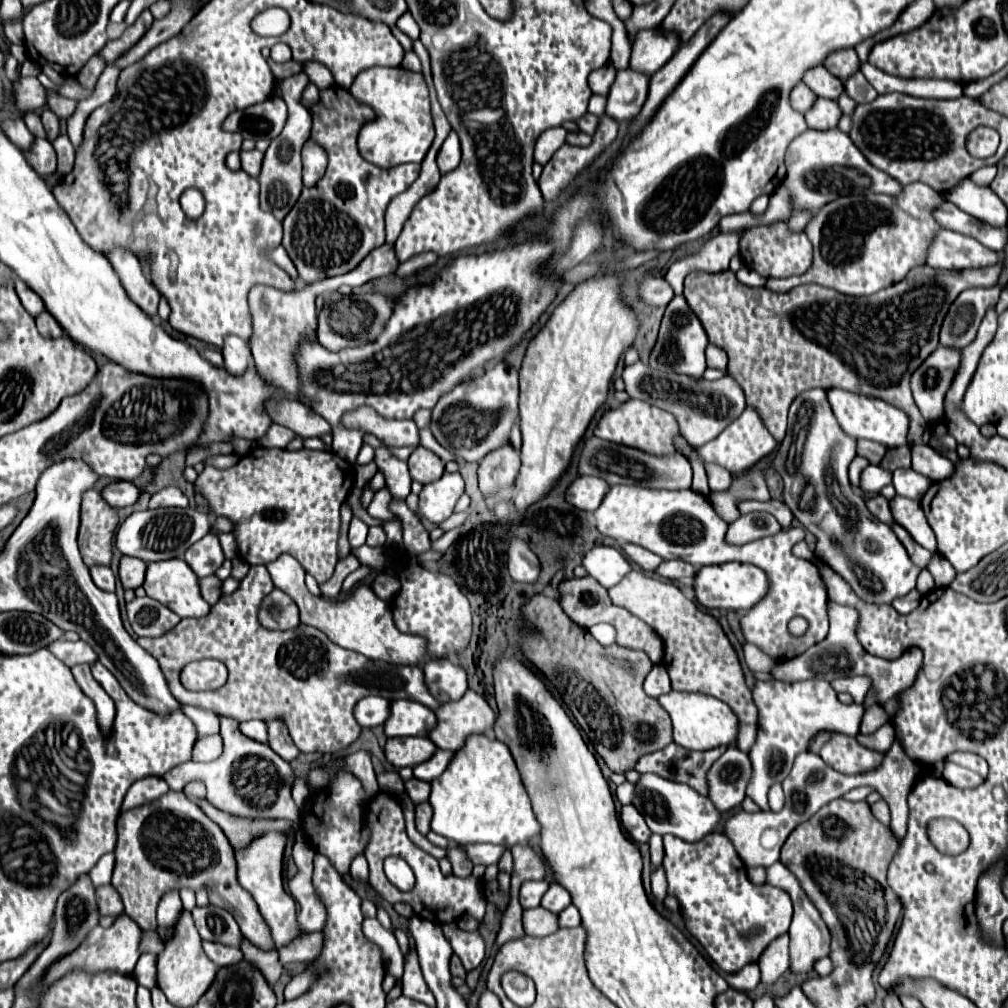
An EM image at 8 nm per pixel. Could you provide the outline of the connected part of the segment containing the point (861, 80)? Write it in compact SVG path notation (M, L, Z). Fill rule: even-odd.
M855 73L853 77L849 77L845 81L845 93L855 103L869 103L869 101L873 101L877 97L877 91L873 91L873 87L869 85L869 81L861 73Z

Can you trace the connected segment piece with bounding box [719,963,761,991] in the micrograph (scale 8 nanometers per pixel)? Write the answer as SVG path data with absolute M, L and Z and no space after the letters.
M750 963L745 965L741 971L733 973L733 975L725 975L723 971L719 971L727 983L733 987L733 989L743 989L743 991L753 991L755 987L759 985L759 979L761 977L761 972L758 963Z

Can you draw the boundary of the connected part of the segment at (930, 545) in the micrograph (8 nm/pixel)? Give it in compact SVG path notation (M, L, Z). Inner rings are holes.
M895 495L891 501L891 513L895 517L895 521L905 527L909 531L909 535L925 549L929 551L937 551L935 549L935 535L923 515L923 509L919 505L919 501L913 501L913 499L905 499L905 497L899 497Z

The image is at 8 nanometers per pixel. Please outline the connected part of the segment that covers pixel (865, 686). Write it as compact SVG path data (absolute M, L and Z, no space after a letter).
M849 677L849 679L835 679L835 681L831 681L831 685L835 687L835 691L837 691L837 693L841 693L841 691L853 693L853 691L856 691L856 695L852 695L852 697L856 699L856 702L863 704L865 695L869 691L869 685L871 685L871 679L869 679L869 677Z

